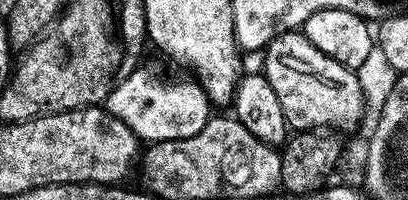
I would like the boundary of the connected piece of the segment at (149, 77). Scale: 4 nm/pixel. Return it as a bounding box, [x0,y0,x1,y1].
[106,69,210,144]

